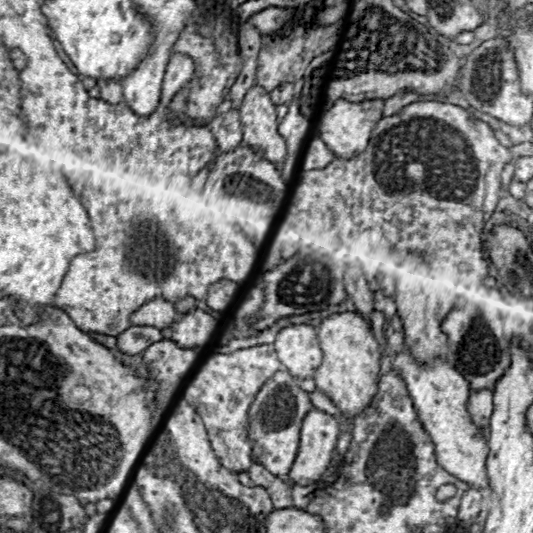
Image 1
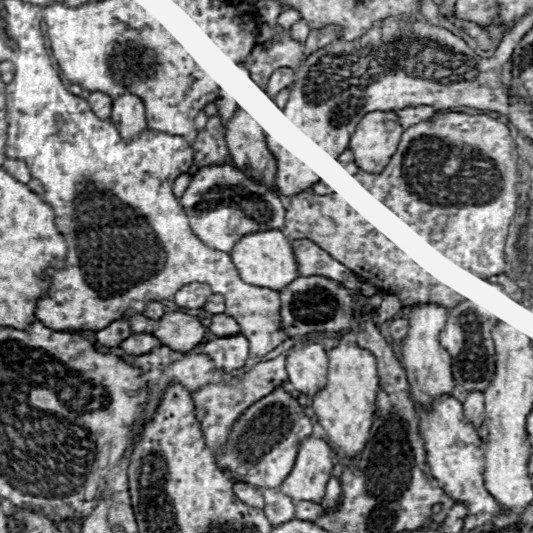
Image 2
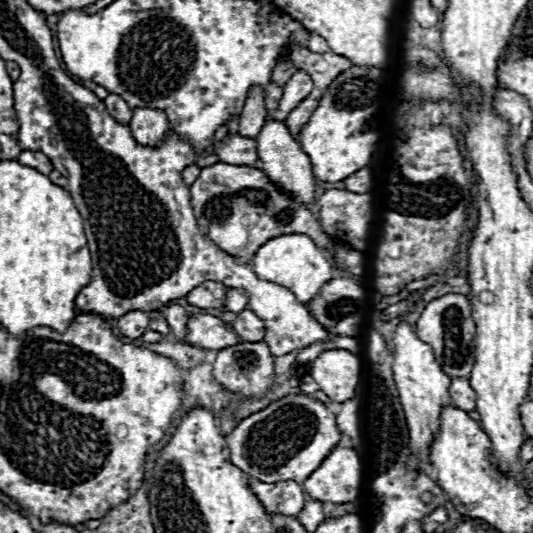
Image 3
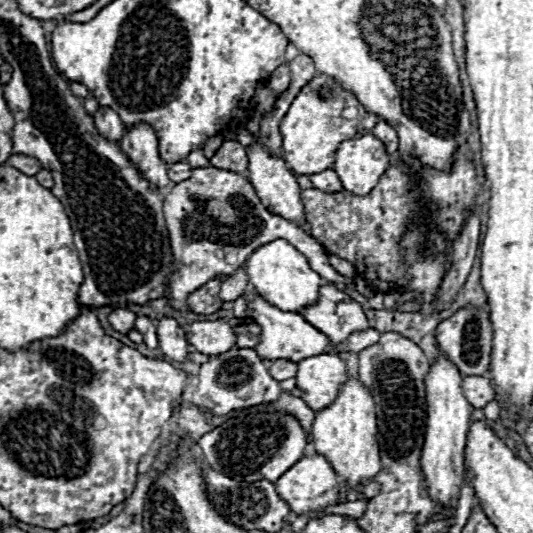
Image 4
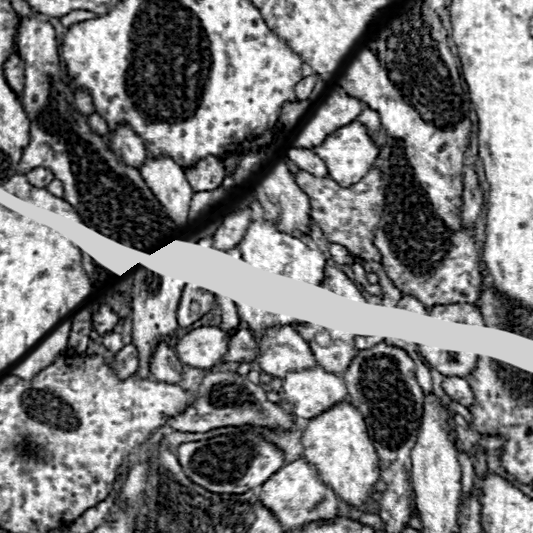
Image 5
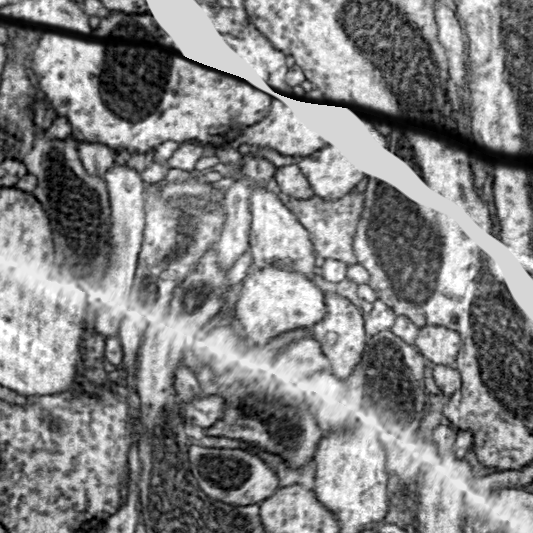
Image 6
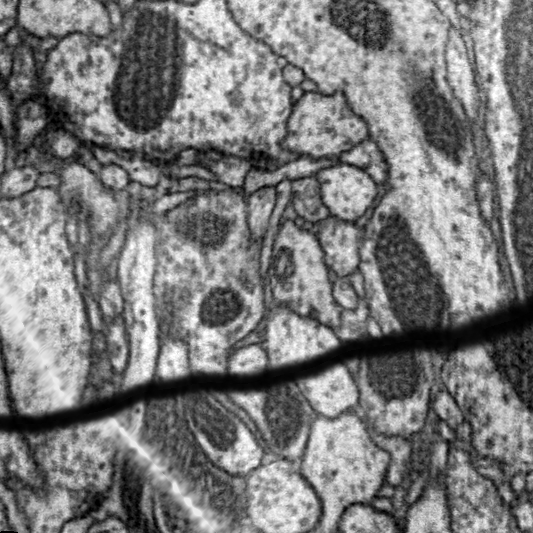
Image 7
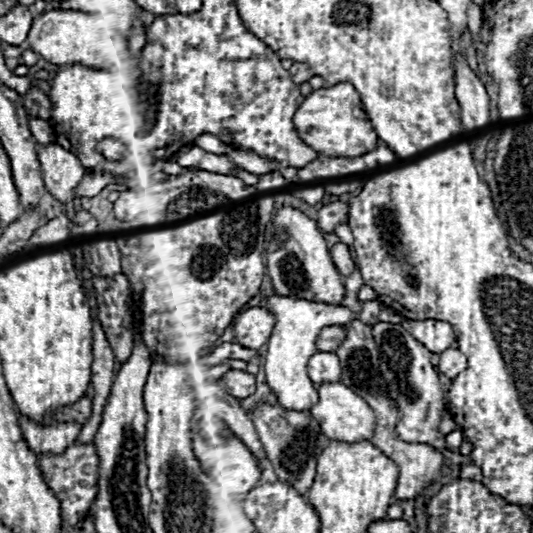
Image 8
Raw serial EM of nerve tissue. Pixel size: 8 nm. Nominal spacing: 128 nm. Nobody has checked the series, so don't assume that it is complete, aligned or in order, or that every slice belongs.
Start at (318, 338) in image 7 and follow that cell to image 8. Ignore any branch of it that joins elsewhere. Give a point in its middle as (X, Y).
(298, 323)

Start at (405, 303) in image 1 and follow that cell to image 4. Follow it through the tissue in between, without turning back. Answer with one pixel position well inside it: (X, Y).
(449, 414)

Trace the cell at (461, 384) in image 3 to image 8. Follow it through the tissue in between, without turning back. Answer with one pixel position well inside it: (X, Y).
(452, 362)

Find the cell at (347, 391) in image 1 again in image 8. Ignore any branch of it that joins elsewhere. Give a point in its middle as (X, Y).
(354, 484)

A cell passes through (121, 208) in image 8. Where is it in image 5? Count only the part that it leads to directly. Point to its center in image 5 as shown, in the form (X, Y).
(130, 148)

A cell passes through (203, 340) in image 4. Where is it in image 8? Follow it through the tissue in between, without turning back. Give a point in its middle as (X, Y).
(253, 328)

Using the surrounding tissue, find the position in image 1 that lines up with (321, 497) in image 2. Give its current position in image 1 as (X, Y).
(324, 484)

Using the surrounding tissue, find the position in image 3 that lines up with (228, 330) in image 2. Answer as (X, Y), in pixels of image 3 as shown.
(244, 328)

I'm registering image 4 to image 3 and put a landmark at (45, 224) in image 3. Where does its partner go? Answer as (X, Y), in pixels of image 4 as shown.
(32, 223)

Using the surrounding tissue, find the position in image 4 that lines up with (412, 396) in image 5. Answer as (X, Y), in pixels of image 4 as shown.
(423, 391)

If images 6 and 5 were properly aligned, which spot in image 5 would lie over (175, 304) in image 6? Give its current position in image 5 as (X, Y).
(179, 300)

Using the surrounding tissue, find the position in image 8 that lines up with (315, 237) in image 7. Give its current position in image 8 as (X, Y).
(310, 204)

